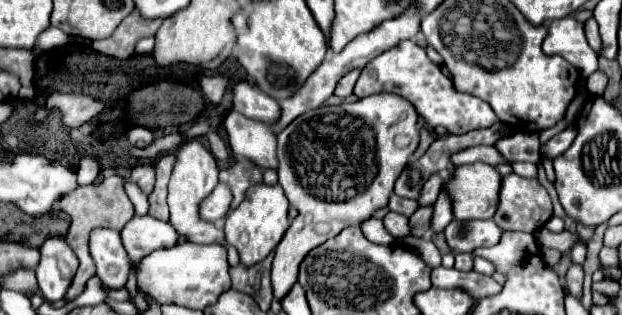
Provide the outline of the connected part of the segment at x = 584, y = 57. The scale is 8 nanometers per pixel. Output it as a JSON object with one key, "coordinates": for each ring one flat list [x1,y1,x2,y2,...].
{"coordinates":[[572,16,548,24,548,36,544,38,542,50,546,54,564,56,584,78,598,70,598,56,586,42,584,24]]}

